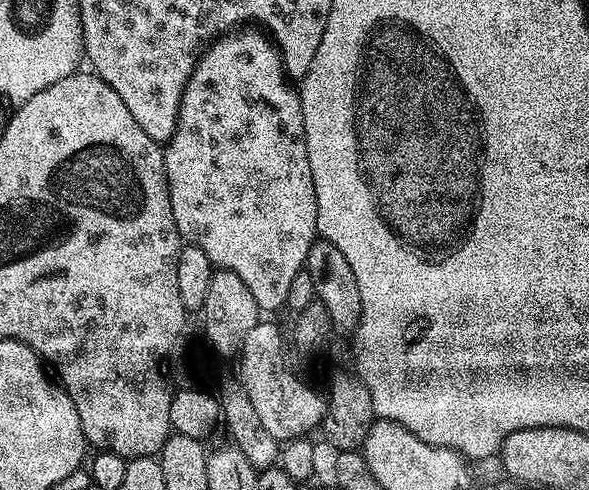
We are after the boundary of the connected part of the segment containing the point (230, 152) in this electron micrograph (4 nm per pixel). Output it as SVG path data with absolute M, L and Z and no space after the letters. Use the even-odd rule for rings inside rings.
M246 29L243 30L246 31L244 33L240 31L218 39L201 56L180 102L180 121L176 125L176 132L163 148L164 168L170 205L174 209L174 225L178 225L181 240L184 243L198 245L198 249L202 249L202 253L206 253L206 257L210 257L212 264L219 270L238 273L246 289L254 293L254 301L260 306L261 312L280 310L283 312L288 306L290 285L293 284L294 277L298 277L298 273L305 270L312 244L318 239L316 230L318 205L314 197L314 177L310 177L310 157L306 153L306 129L297 88L286 81L284 63L280 59L275 43L267 34L252 30L256 29Z

